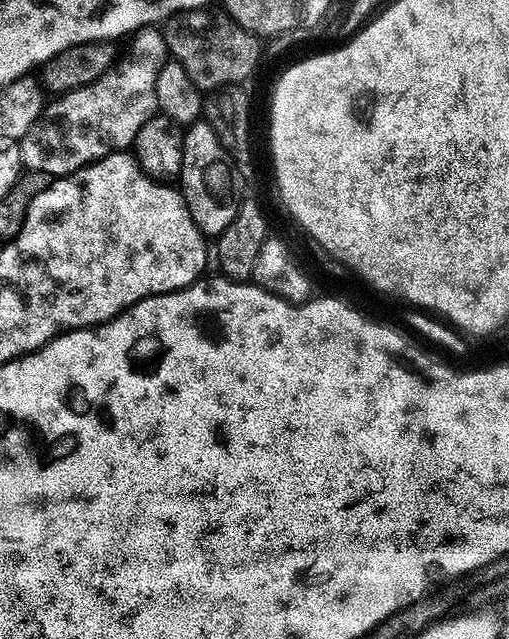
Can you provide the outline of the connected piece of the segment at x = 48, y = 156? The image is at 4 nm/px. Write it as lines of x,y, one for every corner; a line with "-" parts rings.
145,26
127,41
128,53
121,55
112,69
102,78
90,82
90,86
82,86
78,90
70,90
57,95
53,102
45,103
44,113
36,119
34,126
18,142
20,157
25,169
30,172
45,172
53,178
68,176
80,168
109,156
111,152
122,152
131,149
136,143
138,130
152,116
157,115
154,86
158,82
158,70
169,59
168,47
164,41
163,31
156,26

